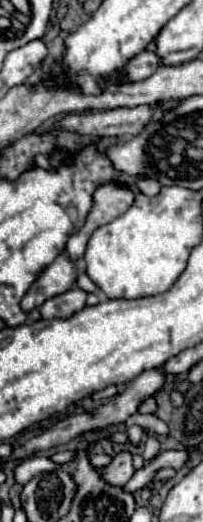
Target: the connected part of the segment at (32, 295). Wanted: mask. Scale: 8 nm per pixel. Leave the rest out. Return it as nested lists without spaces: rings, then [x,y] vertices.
[[[63,253],[51,265],[47,265],[47,269],[39,273],[39,277],[33,281],[33,285],[21,299],[21,309],[29,313],[31,309],[43,305],[47,299],[69,291],[73,285],[75,285],[75,265]]]

